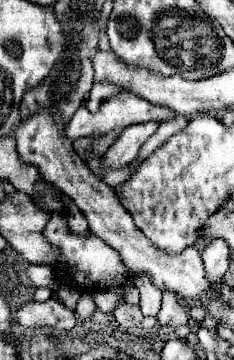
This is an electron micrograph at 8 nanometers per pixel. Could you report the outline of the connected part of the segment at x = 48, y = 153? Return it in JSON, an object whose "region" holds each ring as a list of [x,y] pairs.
{"region":[[[40,112],[24,122],[18,124],[16,132],[18,142],[18,156],[24,160],[24,164],[34,164],[40,174],[54,184],[60,192],[72,198],[72,202],[84,212],[88,226],[96,236],[100,236],[104,242],[108,242],[112,248],[116,248],[122,254],[122,260],[130,266],[136,274],[146,274],[154,286],[158,286],[162,292],[172,292],[180,298],[198,298],[206,300],[212,296],[212,284],[204,276],[204,266],[200,252],[190,246],[184,252],[176,256],[164,256],[158,252],[136,228],[132,214],[124,210],[124,206],[118,202],[114,190],[106,186],[100,178],[96,178],[88,166],[82,162],[82,158],[72,150],[72,142],[64,136],[62,120],[58,116],[52,116],[48,112]]]}

